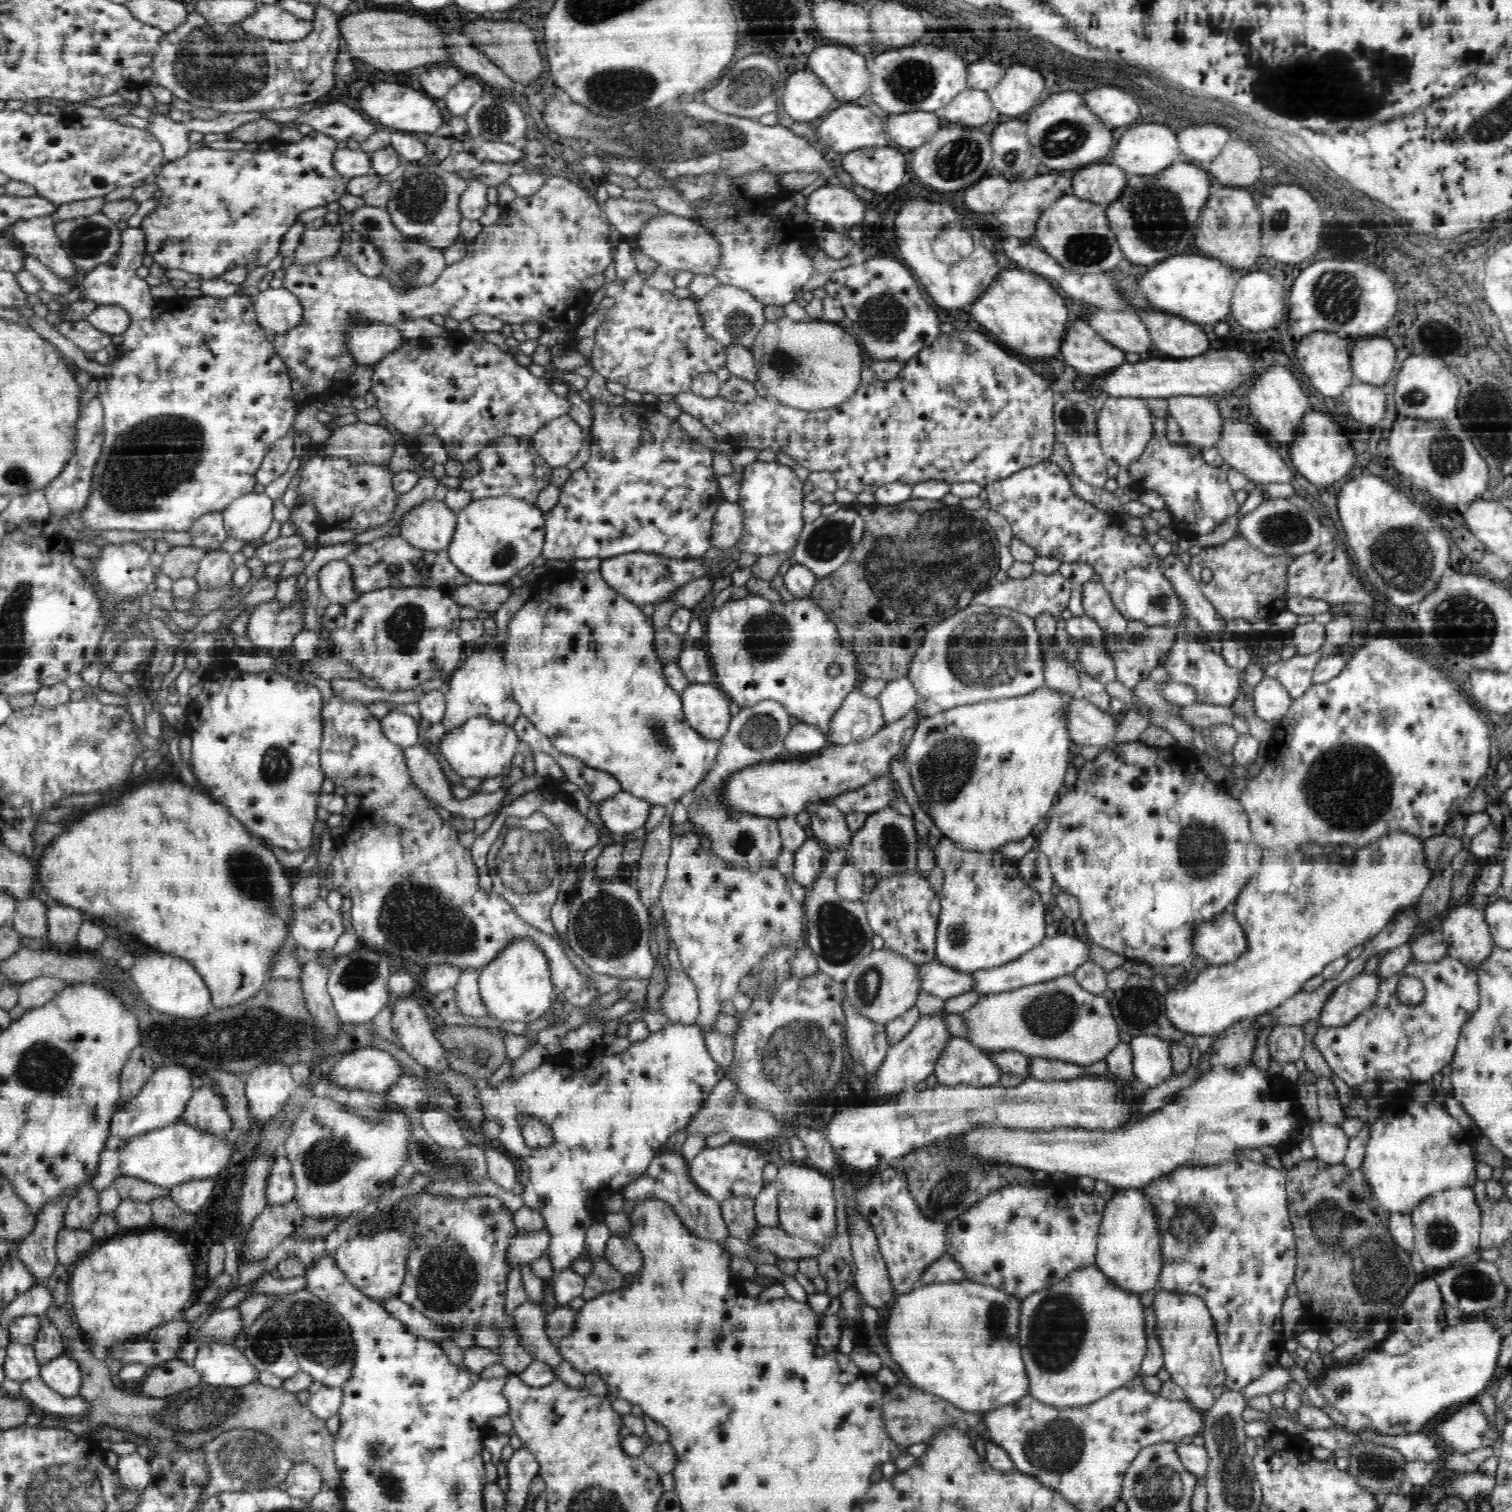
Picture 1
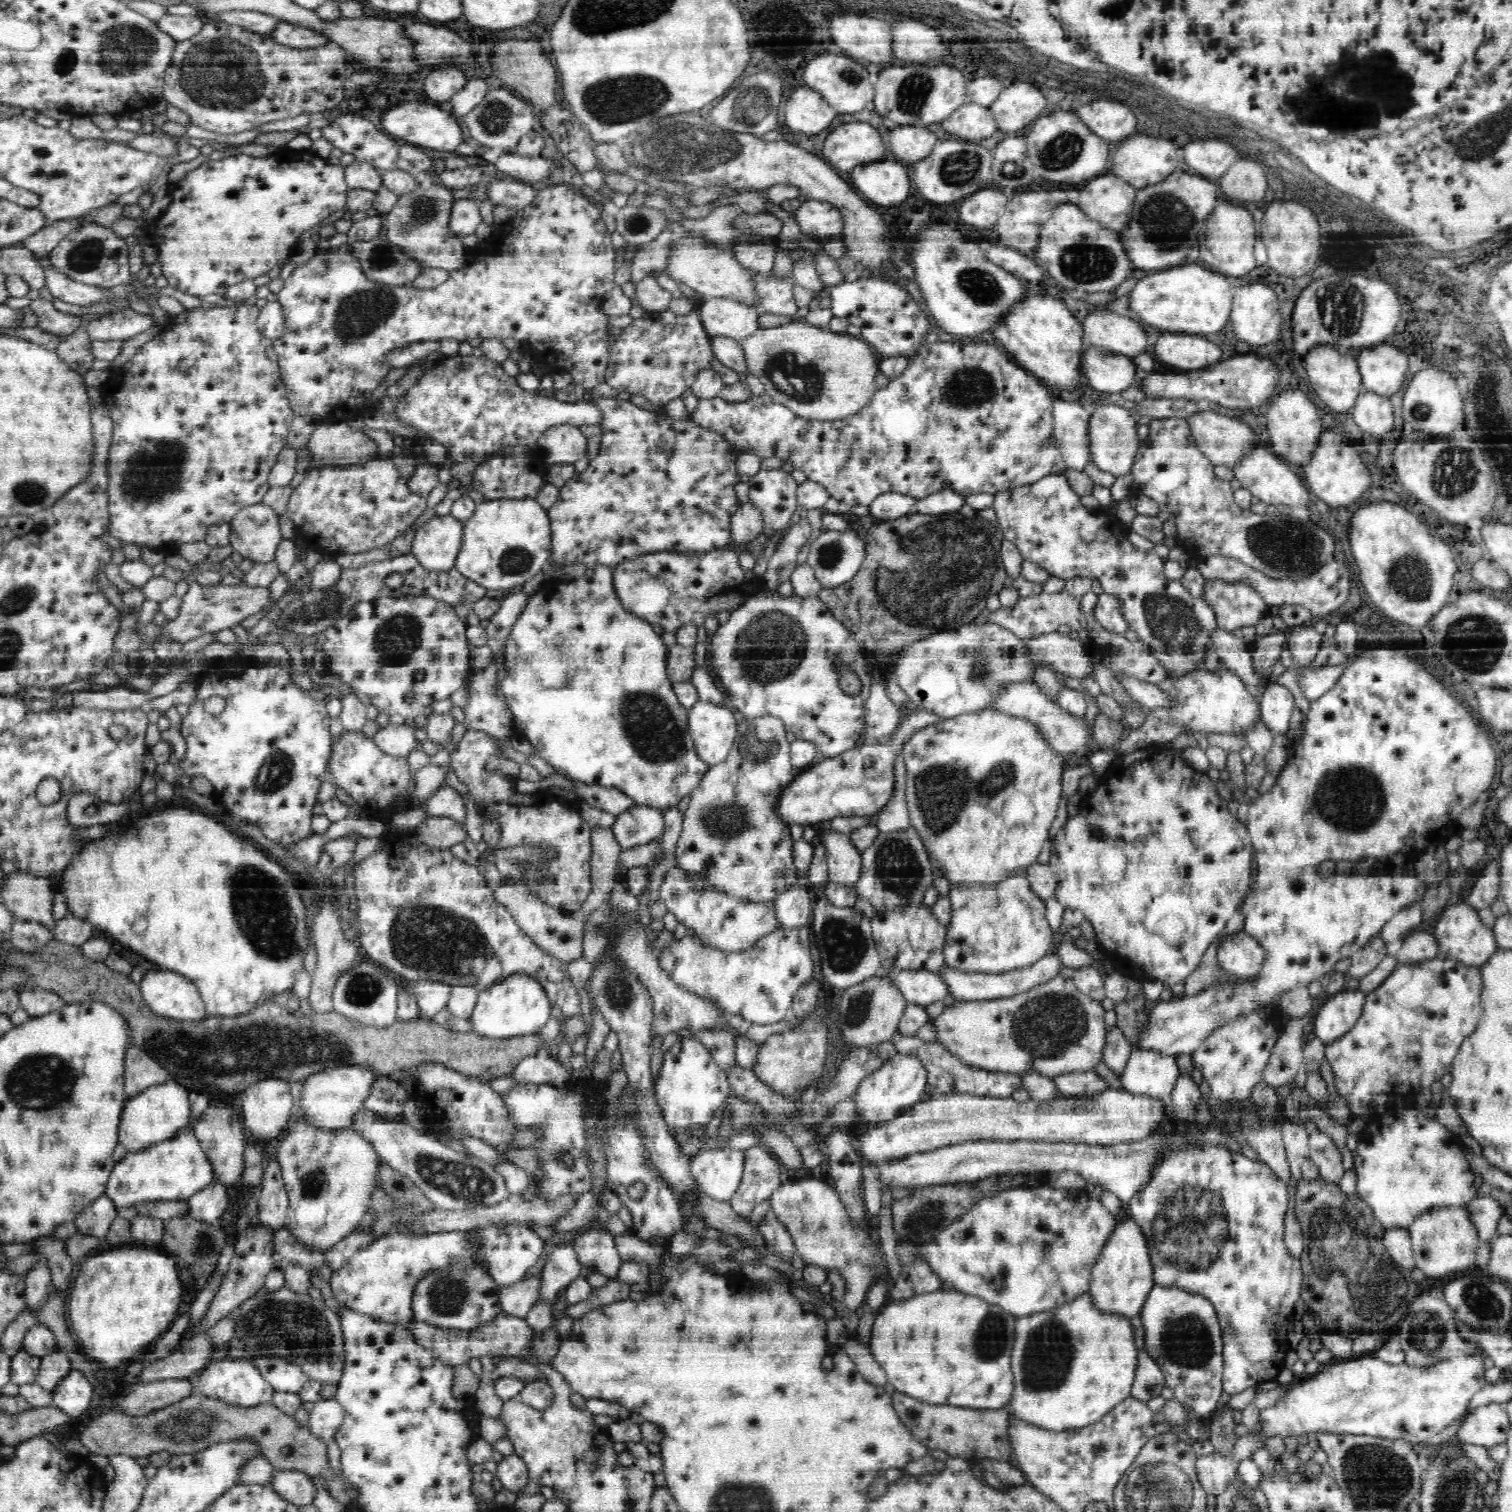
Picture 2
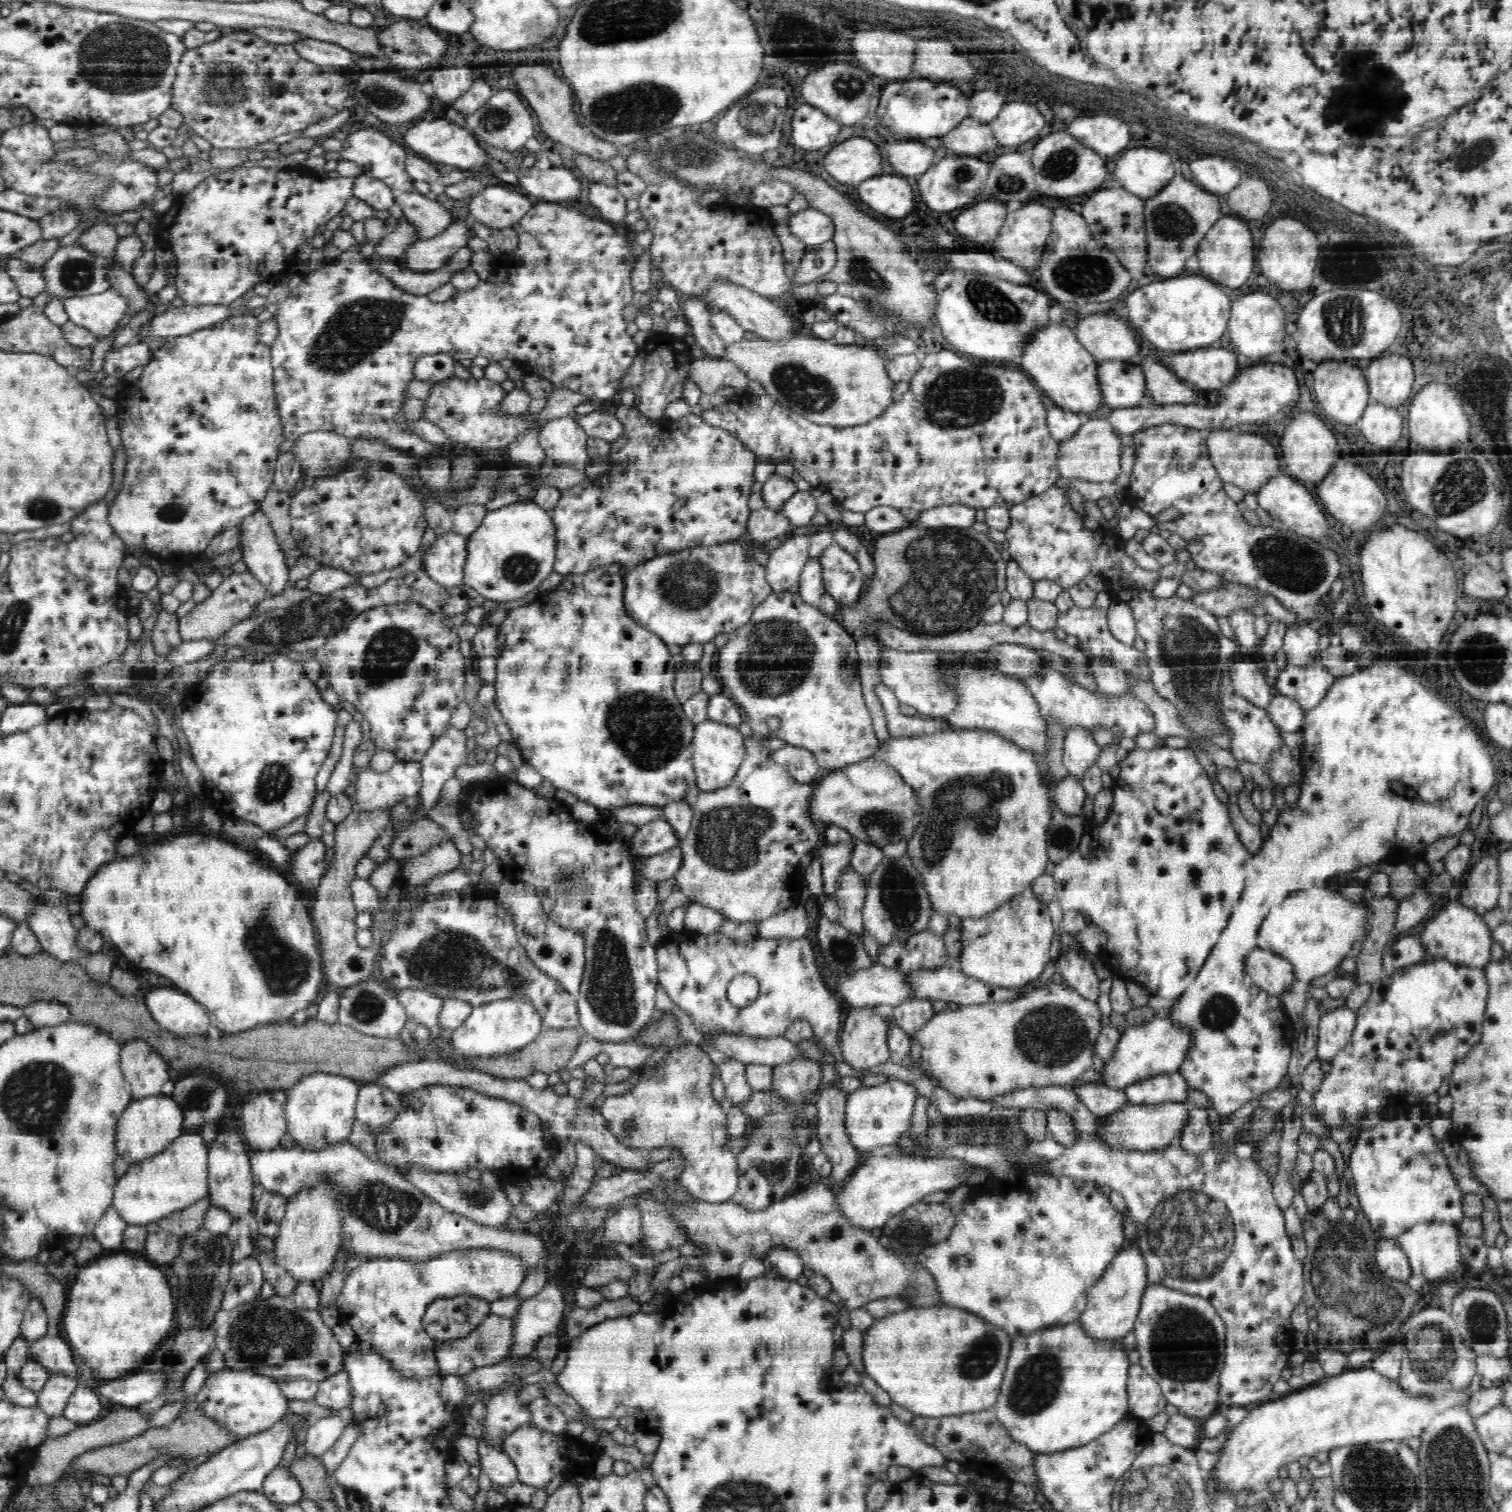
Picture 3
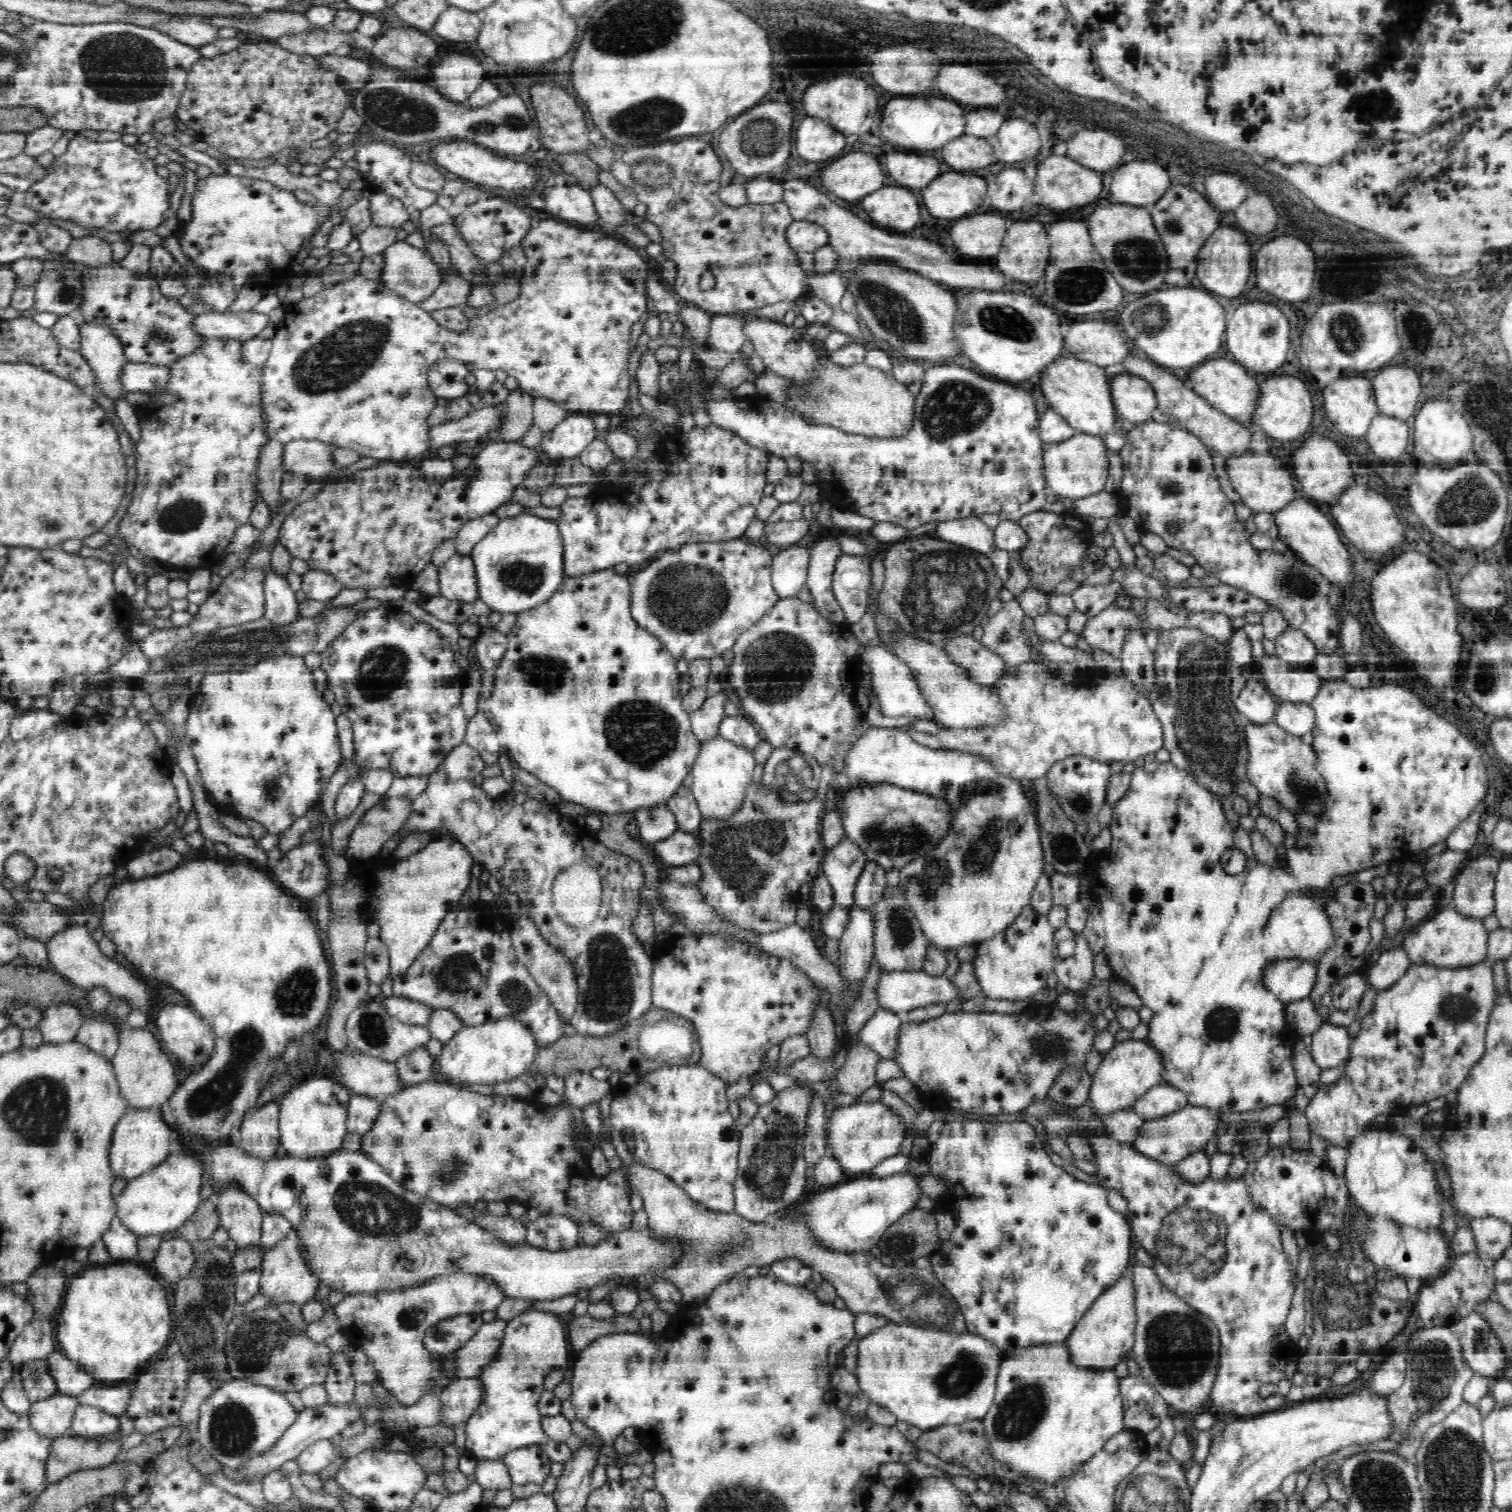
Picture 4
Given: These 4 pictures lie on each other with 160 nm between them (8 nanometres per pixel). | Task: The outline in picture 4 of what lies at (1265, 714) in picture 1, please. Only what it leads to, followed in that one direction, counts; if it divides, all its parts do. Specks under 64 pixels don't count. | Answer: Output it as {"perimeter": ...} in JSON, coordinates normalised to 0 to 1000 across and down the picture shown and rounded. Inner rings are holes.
{"perimeter":[[[849,464],[843,474],[844,479],[853,485],[860,487],[869,483],[870,476],[870,472],[866,465]]]}

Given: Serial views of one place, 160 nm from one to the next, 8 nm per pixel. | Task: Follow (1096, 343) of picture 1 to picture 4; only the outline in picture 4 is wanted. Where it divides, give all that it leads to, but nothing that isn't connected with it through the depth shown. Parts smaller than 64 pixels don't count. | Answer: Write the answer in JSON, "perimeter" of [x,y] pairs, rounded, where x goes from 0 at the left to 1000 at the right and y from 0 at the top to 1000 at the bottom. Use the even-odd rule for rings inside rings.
{"perimeter":[[[741,247],[733,249],[738,274],[749,280],[756,280],[765,270],[762,255],[751,248]]]}

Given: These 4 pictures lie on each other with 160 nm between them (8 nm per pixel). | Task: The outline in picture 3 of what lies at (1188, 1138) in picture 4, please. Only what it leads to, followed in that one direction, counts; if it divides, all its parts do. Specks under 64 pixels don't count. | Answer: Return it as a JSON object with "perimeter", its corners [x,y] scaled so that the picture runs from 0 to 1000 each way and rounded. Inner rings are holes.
{"perimeter":[[[775,729],[771,731],[750,731],[745,730],[743,733],[739,733],[735,738],[728,740],[726,745],[727,750],[732,754],[731,757],[738,760],[753,761],[761,762],[761,761],[769,761],[772,759],[776,751],[782,750],[788,741],[786,730]]]}

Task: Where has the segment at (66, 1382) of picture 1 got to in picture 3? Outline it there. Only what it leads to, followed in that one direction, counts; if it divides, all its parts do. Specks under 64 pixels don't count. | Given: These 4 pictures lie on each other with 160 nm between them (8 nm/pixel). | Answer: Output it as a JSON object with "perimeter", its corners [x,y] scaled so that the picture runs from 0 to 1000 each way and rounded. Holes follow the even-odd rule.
{"perimeter":[[[52,916],[46,923],[42,936],[52,943],[65,939],[67,931],[65,923],[63,919]]]}

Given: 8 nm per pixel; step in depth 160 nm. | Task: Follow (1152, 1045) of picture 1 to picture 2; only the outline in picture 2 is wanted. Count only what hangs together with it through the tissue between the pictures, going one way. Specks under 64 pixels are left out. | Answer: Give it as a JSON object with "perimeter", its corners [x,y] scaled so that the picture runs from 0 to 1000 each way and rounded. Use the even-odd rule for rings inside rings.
{"perimeter":[[[750,692],[741,714],[745,722],[771,728],[780,719],[779,712],[780,706],[775,699]]]}

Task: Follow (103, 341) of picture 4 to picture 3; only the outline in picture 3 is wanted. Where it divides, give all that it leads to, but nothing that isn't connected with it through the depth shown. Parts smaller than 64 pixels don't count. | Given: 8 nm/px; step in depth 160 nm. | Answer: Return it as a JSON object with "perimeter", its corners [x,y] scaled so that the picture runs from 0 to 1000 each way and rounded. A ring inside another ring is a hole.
{"perimeter":[[[75,191],[66,194],[42,196],[40,199],[46,212],[60,218],[63,226],[70,224],[77,216],[85,202],[83,196]]]}

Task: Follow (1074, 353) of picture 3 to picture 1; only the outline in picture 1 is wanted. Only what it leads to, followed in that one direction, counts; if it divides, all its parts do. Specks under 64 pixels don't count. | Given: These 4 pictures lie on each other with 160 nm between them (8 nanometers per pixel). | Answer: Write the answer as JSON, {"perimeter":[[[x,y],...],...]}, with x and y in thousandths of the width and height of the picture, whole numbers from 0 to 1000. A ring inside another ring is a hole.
{"perimeter":[[[664,177],[660,183],[657,184],[655,189],[649,194],[642,202],[642,209],[653,217],[653,220],[656,220],[659,222],[659,225],[661,225],[663,228],[667,228],[667,230],[680,235],[680,237],[697,237],[697,234],[701,231],[701,228],[704,228],[705,220],[706,220],[706,204],[704,196],[701,196],[700,193],[697,193],[697,190],[694,189],[693,185],[685,183],[685,181],[676,180],[674,177]]]}

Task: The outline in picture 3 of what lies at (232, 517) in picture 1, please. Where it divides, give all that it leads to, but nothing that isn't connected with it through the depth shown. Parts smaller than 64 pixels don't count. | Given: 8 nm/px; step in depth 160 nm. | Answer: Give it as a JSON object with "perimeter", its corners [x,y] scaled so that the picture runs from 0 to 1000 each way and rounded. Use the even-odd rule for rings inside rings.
{"perimeter":[[[169,338],[168,340],[161,342],[157,349],[159,352],[159,370],[163,373],[165,380],[170,385],[175,386],[177,394],[183,394],[183,393],[188,392],[191,388],[191,376],[189,374],[190,368],[188,364],[185,363],[184,358],[183,358],[183,353],[180,350],[179,343],[173,338]]]}

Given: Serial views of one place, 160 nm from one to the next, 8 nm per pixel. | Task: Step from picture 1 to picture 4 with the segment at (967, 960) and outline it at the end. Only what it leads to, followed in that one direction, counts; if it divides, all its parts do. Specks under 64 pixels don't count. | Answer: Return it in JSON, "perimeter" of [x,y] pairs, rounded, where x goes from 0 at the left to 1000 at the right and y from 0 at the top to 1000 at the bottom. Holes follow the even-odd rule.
{"perimeter":[[[681,598],[663,616],[658,618],[653,622],[649,623],[647,625],[647,628],[646,628],[644,639],[649,658],[667,661],[667,660],[681,660],[687,655],[689,655],[692,652],[693,644],[696,642],[697,617],[698,614],[694,612],[692,605],[685,604]]]}

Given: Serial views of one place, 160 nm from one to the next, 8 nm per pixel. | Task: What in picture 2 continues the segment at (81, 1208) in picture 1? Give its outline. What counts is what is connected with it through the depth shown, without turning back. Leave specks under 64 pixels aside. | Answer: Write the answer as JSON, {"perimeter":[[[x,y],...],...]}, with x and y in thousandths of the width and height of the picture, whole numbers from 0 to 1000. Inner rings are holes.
{"perimeter":[[[66,792],[63,796],[57,799],[54,803],[52,803],[52,806],[49,807],[51,815],[55,817],[61,817],[68,819],[71,815],[73,809],[77,804],[77,800],[75,795],[71,792]]]}

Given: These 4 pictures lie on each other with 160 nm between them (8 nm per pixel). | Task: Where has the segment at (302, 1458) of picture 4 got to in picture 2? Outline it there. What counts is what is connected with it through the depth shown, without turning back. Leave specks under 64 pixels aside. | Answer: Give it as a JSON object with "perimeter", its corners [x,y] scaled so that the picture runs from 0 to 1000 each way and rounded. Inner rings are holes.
{"perimeter":[[[222,923],[211,926],[204,934],[204,945],[217,954],[221,952],[224,944],[227,941],[228,936],[228,931]]]}

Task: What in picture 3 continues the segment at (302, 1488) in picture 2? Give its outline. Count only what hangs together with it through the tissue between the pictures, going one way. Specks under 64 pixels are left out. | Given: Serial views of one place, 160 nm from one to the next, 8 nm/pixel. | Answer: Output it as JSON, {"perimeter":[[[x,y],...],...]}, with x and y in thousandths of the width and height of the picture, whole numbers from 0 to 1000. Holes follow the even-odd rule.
{"perimeter":[[[183,970],[174,980],[174,987],[181,994],[198,995],[202,991],[196,978],[188,970]]]}

